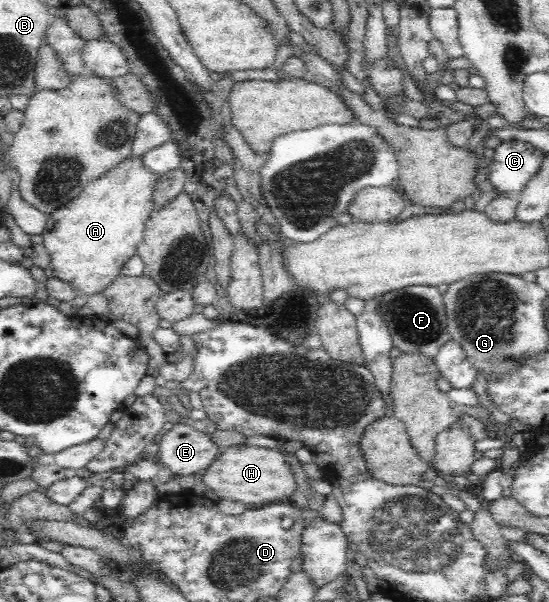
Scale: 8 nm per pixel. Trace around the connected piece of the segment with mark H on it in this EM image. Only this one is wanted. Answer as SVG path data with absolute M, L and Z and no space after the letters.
M241 444L219 449L218 454L201 472L202 481L208 490L212 490L220 499L230 499L242 504L268 504L272 501L286 501L294 492L296 483L290 473L290 467L276 449L262 446L242 446Z

